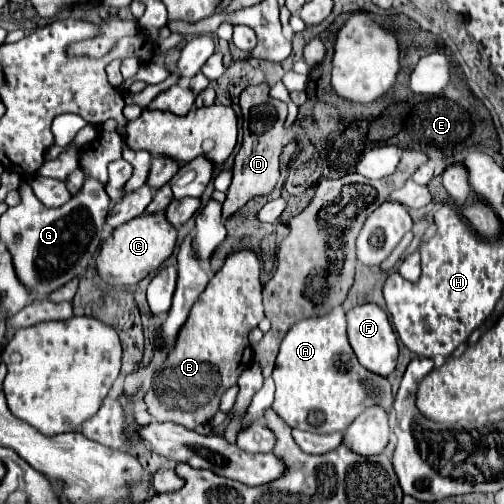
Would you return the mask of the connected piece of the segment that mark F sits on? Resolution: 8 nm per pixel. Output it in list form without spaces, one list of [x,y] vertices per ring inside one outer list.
[[[367,302],[347,310],[345,316],[347,316],[347,340],[355,356],[359,358],[359,362],[375,374],[389,376],[395,370],[395,360],[399,358],[399,344],[397,344],[397,336],[391,328],[387,312],[381,306]]]

